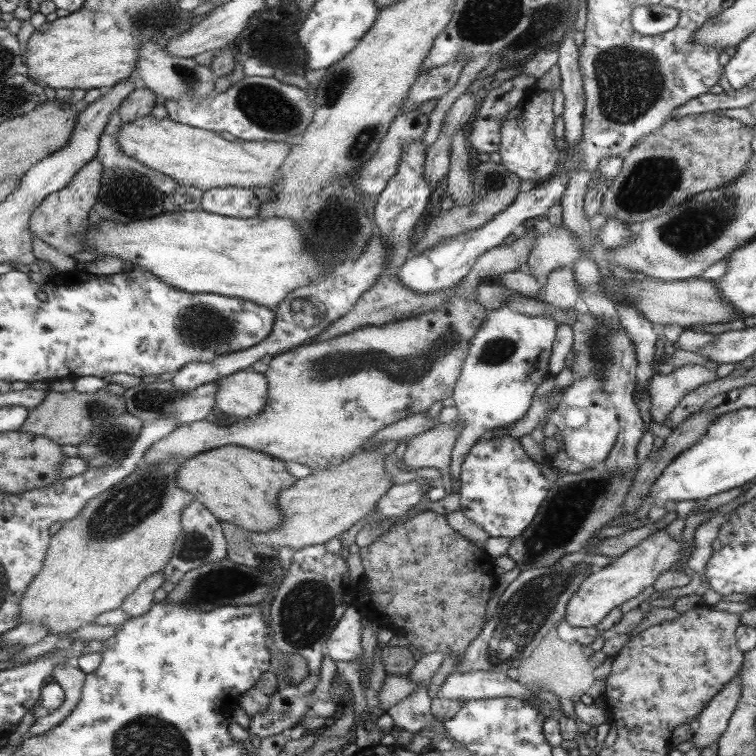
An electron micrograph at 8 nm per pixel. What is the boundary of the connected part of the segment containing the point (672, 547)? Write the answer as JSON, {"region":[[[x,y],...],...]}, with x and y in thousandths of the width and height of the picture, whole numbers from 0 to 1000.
{"region":[[[880,698],[868,701],[864,706],[848,714],[843,722],[833,725],[823,733],[823,735],[813,738],[806,747],[780,757],[769,770],[763,783],[759,783],[754,794],[751,794],[746,820],[758,829],[774,831],[790,828],[804,812],[819,807],[819,803],[823,802],[825,796],[831,796],[833,791],[841,791],[853,778],[862,775],[862,772],[870,767],[870,762],[873,762],[876,757],[893,753],[892,746],[899,742],[902,730],[905,730],[905,718],[902,718],[901,710],[892,713],[885,705],[881,705]]]}

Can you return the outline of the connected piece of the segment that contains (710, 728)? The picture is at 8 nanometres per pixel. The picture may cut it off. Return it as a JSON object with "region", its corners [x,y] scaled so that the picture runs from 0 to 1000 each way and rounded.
{"region":[[[980,889],[959,911],[939,929],[926,947],[925,962],[919,966],[918,988],[933,992],[944,981],[950,981],[962,966],[966,950],[974,940],[980,921]]]}

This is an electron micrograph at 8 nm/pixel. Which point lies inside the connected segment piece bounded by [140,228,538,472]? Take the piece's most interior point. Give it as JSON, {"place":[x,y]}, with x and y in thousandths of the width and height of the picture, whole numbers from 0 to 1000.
{"place":[431,528]}

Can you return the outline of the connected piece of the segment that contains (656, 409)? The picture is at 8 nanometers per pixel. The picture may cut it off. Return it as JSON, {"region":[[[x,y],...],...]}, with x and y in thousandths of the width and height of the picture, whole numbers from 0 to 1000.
{"region":[[[926,481],[896,485],[885,495],[870,492],[861,500],[860,556],[878,562],[881,549],[899,533],[910,520],[923,511],[948,501],[947,491],[934,488]]]}

